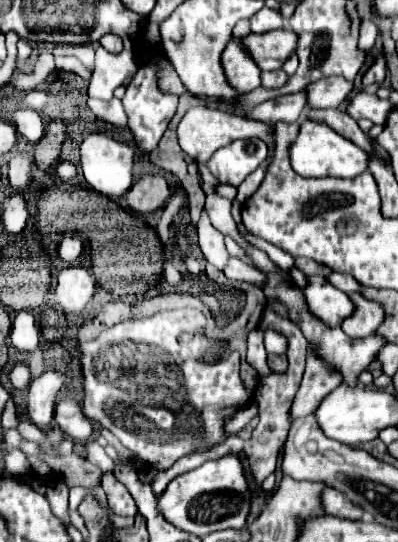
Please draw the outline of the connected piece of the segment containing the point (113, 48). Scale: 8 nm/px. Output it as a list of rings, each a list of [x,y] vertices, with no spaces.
[[[102,36],[100,38],[100,44],[102,44],[102,48],[106,48],[110,54],[118,54],[118,52],[122,52],[122,40],[118,38],[118,36]]]

